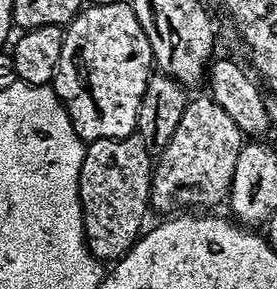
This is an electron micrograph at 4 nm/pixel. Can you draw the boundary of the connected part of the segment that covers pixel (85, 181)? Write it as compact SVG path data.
M138 134L120 139L92 139L81 161L79 200L83 232L93 257L114 264L143 234L151 205L153 155Z

